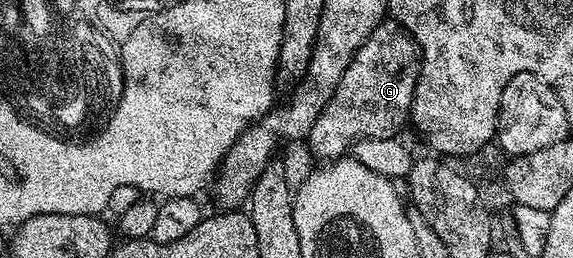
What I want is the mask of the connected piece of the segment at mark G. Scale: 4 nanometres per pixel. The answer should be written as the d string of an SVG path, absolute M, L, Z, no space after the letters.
M384 20L369 39L361 43L349 67L345 67L345 75L341 75L333 99L329 99L321 115L317 115L311 134L305 138L306 144L311 144L312 151L330 163L344 156L363 137L398 138L403 124L406 126L411 116L420 64L421 50L412 37L394 21Z

